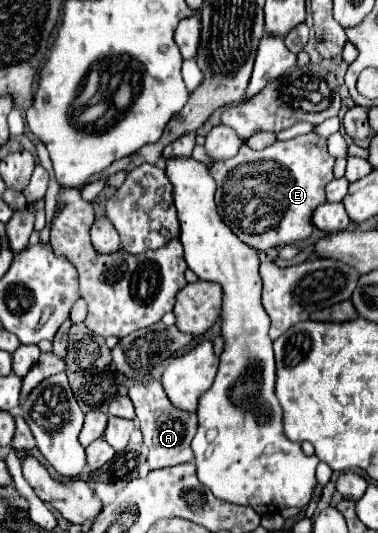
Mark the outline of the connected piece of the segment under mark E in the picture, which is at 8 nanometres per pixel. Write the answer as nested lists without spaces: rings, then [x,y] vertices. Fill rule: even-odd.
[[[316,132],[296,136],[286,142],[274,142],[264,150],[252,150],[246,142],[240,146],[238,154],[224,162],[214,162],[210,174],[216,180],[216,206],[220,218],[230,226],[230,230],[248,246],[258,250],[268,250],[276,246],[294,244],[312,236],[312,214],[326,202],[324,188],[334,178],[332,166],[334,158],[328,154],[328,140]]]

